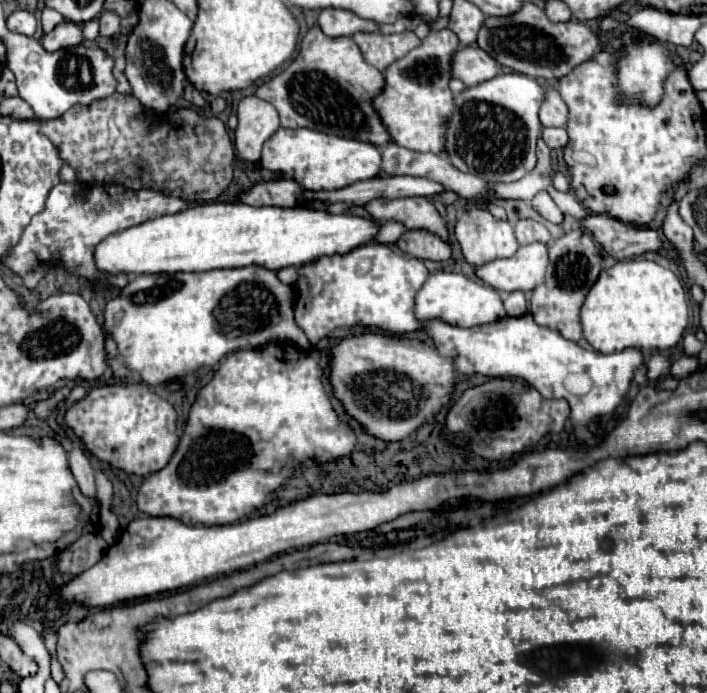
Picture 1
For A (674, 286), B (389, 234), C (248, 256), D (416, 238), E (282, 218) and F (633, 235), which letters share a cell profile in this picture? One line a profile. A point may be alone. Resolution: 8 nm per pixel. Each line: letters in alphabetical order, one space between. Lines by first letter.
A
B
C E
D
F

